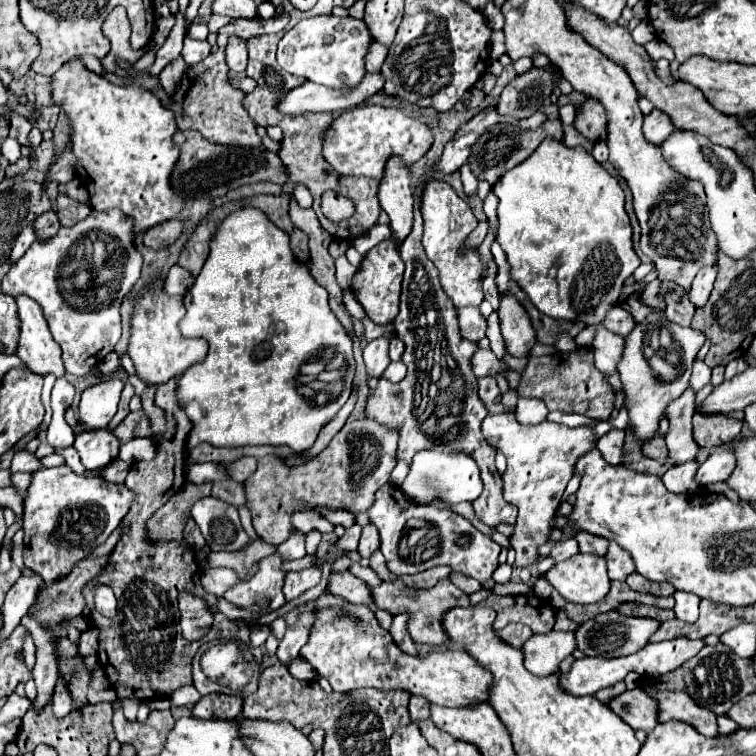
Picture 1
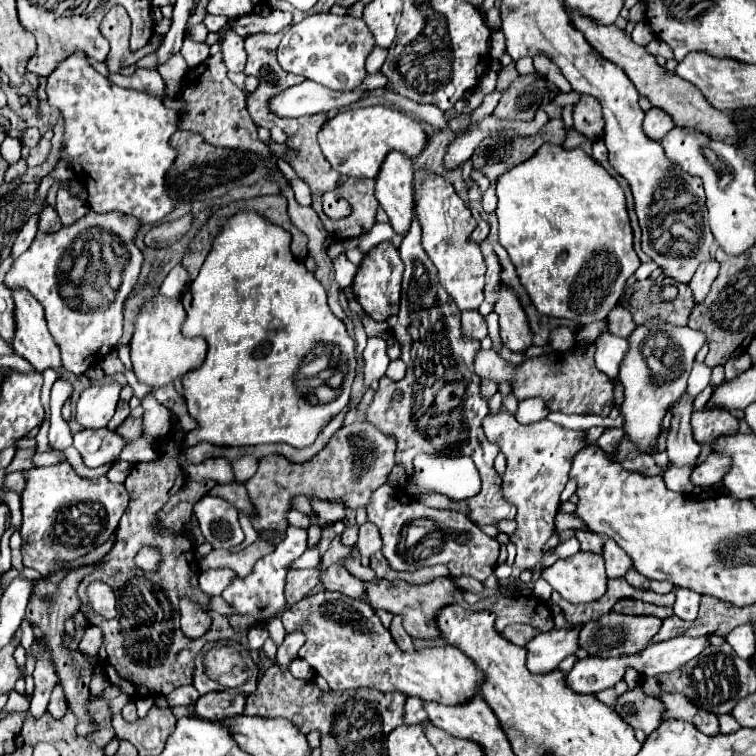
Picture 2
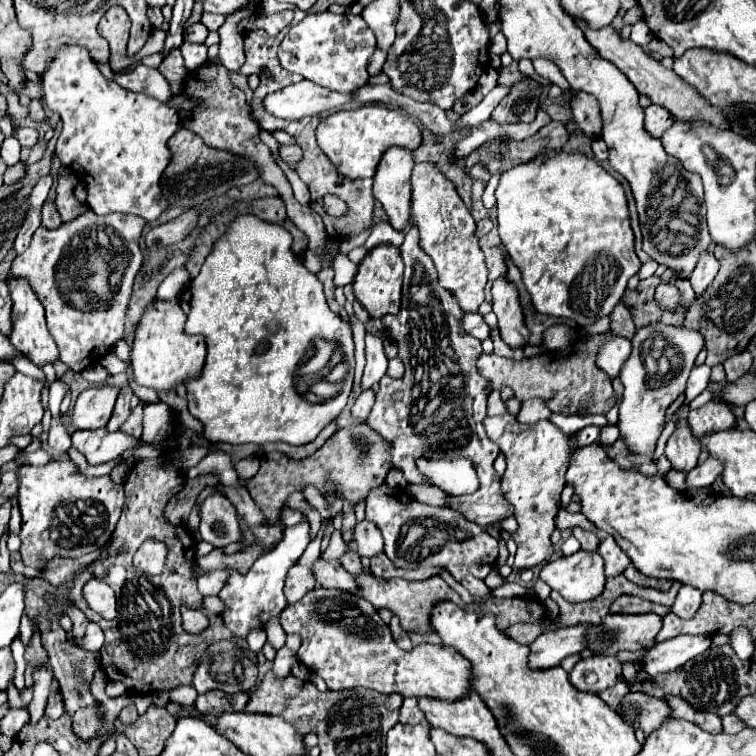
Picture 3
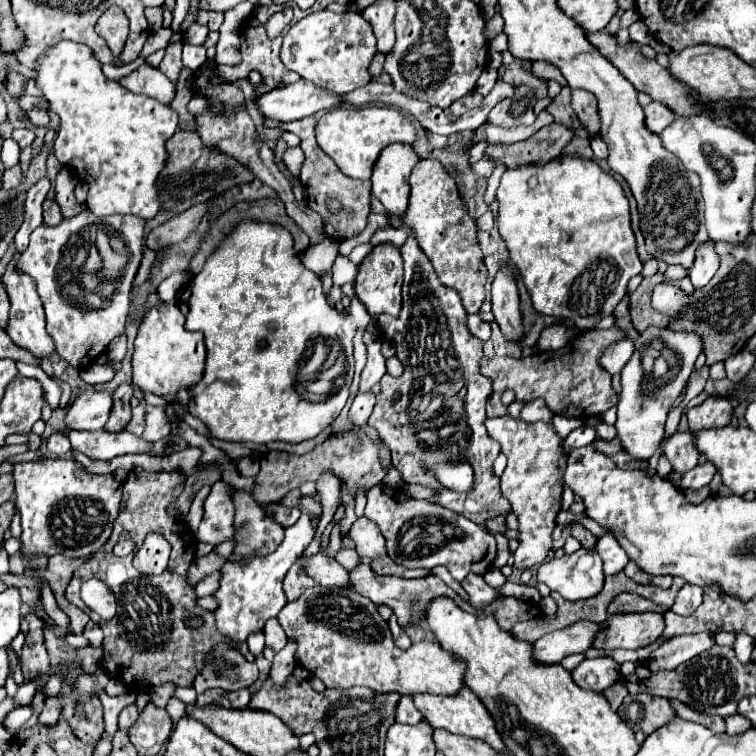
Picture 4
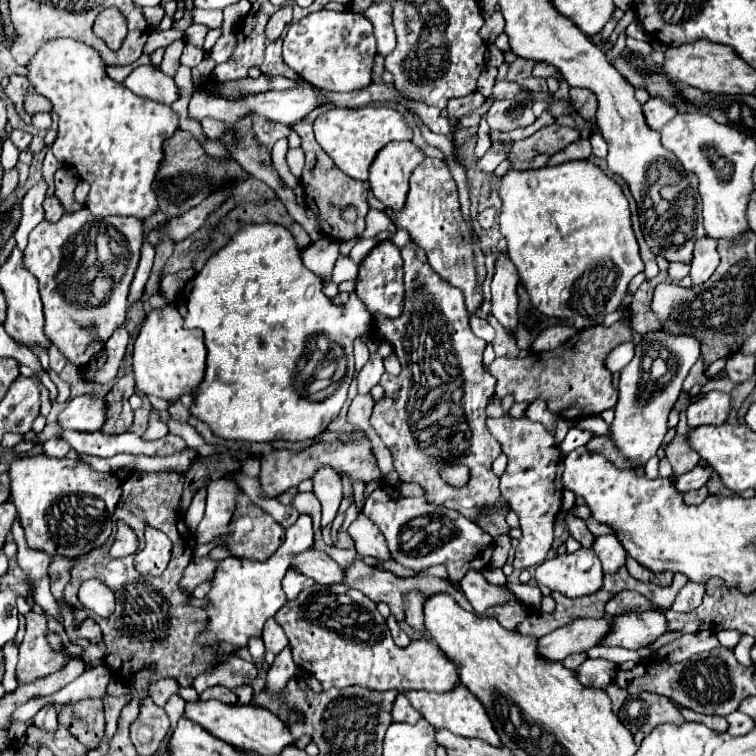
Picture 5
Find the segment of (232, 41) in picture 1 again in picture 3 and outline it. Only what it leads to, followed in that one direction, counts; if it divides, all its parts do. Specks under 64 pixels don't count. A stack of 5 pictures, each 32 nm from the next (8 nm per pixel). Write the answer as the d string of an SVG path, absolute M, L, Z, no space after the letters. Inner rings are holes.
M252 6L240 8L232 12L232 16L226 16L226 22L220 26L220 44L218 44L218 60L232 70L238 70L245 61L244 50L242 50L242 34L238 32L238 24L242 18L248 18L254 14Z

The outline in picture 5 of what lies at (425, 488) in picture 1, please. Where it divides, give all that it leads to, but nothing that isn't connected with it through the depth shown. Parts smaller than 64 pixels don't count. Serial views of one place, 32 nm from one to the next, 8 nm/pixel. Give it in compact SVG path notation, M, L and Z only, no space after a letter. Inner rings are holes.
M460 464L459 466L459 468L445 468L441 471L441 477L452 486L463 487L468 482L470 471L464 465Z

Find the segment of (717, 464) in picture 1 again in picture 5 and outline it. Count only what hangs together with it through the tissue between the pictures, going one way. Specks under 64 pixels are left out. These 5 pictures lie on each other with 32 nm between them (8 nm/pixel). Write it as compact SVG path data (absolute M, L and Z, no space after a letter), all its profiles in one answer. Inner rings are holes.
M696 466L692 472L686 472L682 476L674 476L674 488L680 494L686 494L690 490L698 490L706 484L706 480L710 478L710 468L704 466Z

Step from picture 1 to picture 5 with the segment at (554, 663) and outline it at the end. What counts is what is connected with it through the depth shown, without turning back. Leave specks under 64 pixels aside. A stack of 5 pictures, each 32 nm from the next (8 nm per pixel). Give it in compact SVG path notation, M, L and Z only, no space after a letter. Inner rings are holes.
M580 618L538 640L538 652L546 660L564 660L574 652L586 652L612 632L612 618Z

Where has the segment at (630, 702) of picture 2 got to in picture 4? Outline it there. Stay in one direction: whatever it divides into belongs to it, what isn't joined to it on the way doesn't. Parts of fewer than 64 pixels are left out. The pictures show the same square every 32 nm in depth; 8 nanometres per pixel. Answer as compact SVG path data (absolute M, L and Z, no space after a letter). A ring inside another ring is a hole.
M628 694L618 714L624 720L624 724L628 724L634 732L642 730L646 736L654 732L654 728L660 728L662 724L678 718L668 698L652 694L636 694L632 698Z

